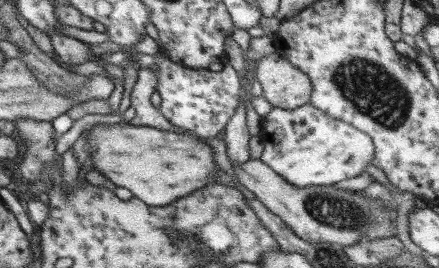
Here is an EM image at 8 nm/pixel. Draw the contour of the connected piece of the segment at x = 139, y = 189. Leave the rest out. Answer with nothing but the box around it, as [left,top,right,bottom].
[84,121,218,206]

